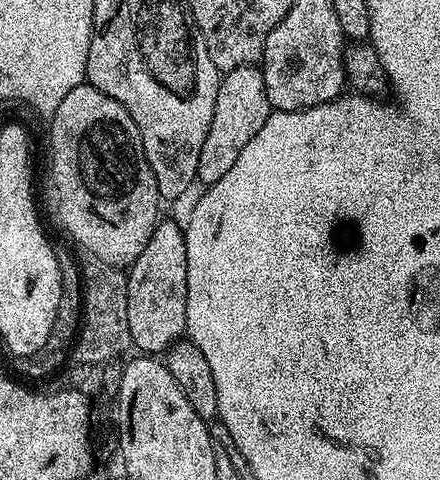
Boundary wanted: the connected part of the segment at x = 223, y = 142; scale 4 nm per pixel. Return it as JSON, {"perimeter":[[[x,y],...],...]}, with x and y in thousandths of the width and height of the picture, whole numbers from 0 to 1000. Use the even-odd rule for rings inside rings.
{"perimeter":[[[561,133],[507,152],[495,179],[495,204],[486,213],[486,246],[477,254],[477,271],[468,271],[468,296],[459,296],[459,321],[450,321],[450,354],[445,373],[470,388],[495,379],[505,363],[523,356],[523,346],[541,338],[541,321],[550,321],[550,304],[595,271],[595,254],[620,231],[618,215],[605,204],[605,171],[600,152],[584,135]]]}

